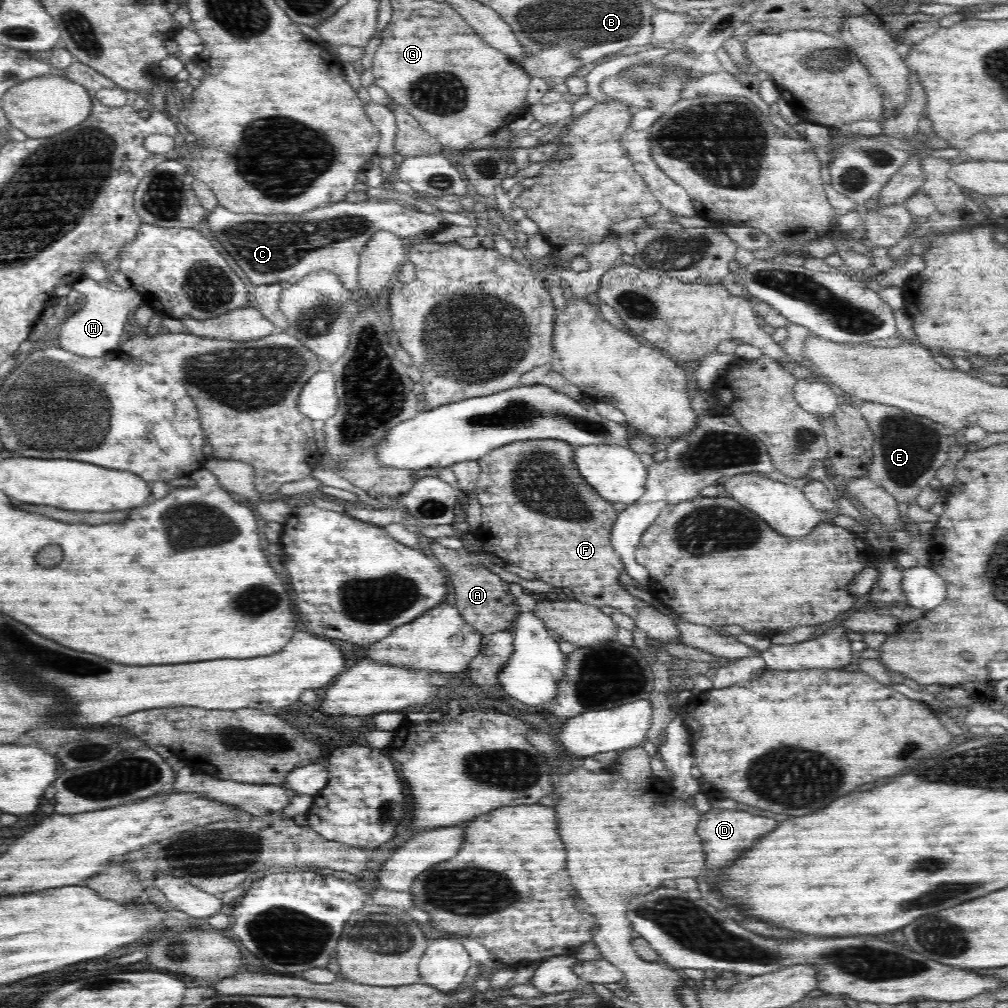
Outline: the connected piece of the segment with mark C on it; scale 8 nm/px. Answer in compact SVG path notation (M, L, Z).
M392 200L340 201L326 208L314 208L300 216L266 216L261 214L234 214L218 205L206 217L208 230L236 260L246 276L256 286L289 282L296 284L303 276L319 270L334 272L343 286L355 293L359 288L358 254L376 232L386 230L408 240L419 234L434 234L446 226L446 218L408 208Z

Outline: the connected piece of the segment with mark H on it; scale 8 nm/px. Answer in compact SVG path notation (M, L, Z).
M84 278L78 280L72 288L86 297L84 306L63 321L58 344L60 347L85 358L97 358L112 349L118 349L127 336L124 330L128 324L128 313L144 305L140 294L131 287L122 292L113 292L103 283Z

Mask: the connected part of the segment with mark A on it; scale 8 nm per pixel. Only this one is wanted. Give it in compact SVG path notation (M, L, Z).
M434 542L429 546L428 552L431 552L452 579L456 608L468 624L471 624L481 635L511 629L518 615L519 604L510 598L510 583L479 565L465 547L450 549Z

